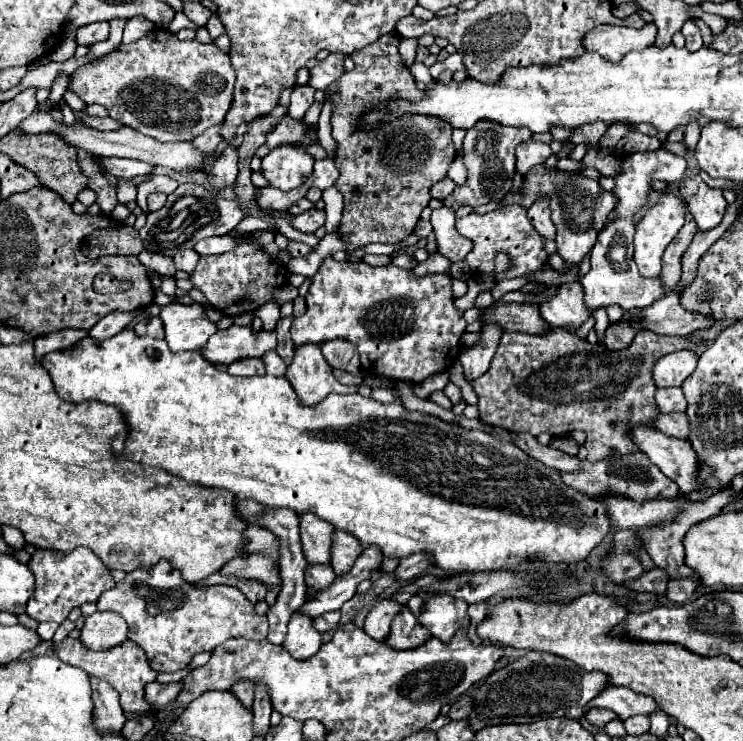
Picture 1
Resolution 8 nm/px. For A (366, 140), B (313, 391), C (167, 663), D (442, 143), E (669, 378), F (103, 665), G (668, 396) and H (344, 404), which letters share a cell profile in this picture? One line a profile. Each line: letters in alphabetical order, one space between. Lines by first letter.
A D
B
C
E
F
G
H

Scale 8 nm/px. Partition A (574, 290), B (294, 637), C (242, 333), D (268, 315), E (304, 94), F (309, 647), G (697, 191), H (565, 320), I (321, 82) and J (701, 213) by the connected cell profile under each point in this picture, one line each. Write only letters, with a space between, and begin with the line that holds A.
A H
B F
C
D
E
G J
I

